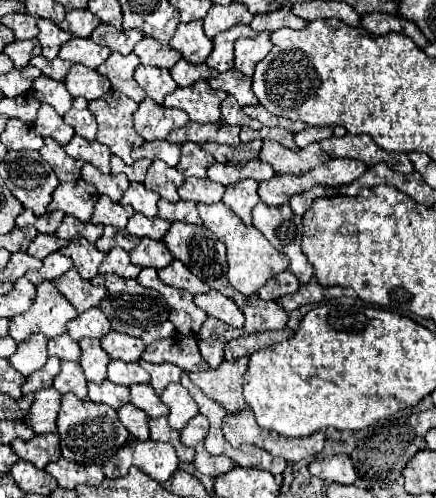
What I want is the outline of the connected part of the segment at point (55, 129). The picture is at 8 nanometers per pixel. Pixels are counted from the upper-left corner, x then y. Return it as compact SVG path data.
M42 104L42 108L38 110L36 122L34 122L34 132L42 138L46 138L46 136L54 138L60 146L66 146L70 142L70 138L74 136L74 128L64 124L62 116L58 116L50 104Z

